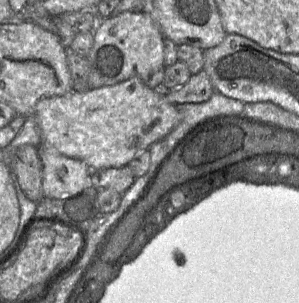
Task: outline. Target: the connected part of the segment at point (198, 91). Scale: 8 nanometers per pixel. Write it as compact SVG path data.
M201 70L192 74L184 85L163 92L171 104L178 105L205 102L213 95L215 89L206 72Z

